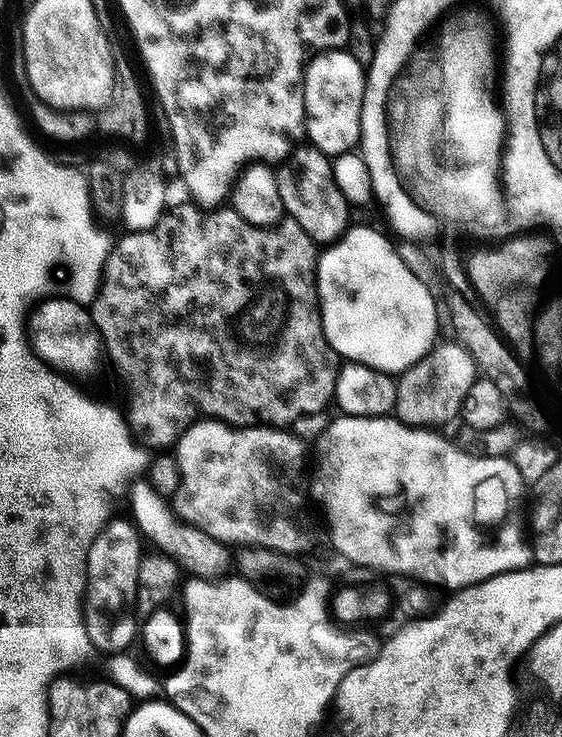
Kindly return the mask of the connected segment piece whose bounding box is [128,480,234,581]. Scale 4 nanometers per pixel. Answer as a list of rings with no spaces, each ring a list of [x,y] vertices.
[[[146,480],[135,481],[132,487],[129,489],[128,503],[130,502],[130,508],[132,513],[130,513],[133,523],[137,527],[137,531],[148,541],[148,539],[157,547],[155,548],[161,555],[165,555],[178,565],[179,569],[199,580],[220,580],[223,579],[233,567],[234,556],[231,549],[220,542],[217,539],[210,538],[205,531],[198,530],[192,524],[187,524],[184,521],[179,521],[176,517],[169,501],[162,498],[156,492],[154,492],[151,484]]]

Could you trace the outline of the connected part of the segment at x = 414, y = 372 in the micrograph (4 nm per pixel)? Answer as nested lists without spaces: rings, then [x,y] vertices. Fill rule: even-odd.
[[[437,343],[414,366],[399,373],[396,380],[395,419],[412,428],[439,429],[460,415],[460,407],[466,398],[466,390],[478,379],[475,362],[463,345]]]

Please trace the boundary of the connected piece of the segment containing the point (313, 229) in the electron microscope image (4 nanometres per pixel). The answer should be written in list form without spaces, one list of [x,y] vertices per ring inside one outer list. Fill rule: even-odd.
[[[307,142],[301,143],[293,147],[286,159],[280,161],[275,173],[278,182],[278,198],[282,198],[287,219],[298,222],[298,226],[302,226],[306,234],[310,234],[315,244],[327,246],[348,231],[350,205],[335,184],[332,160],[326,154],[322,154],[322,150],[313,148]]]

